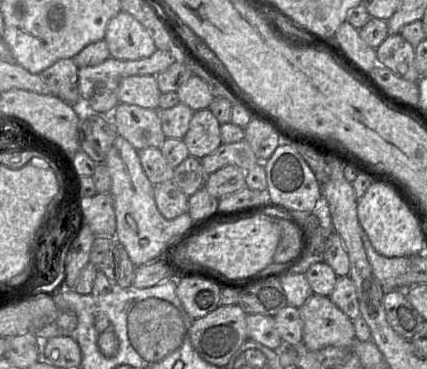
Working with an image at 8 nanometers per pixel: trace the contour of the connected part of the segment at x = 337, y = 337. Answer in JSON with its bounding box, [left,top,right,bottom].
[298,294,356,350]

